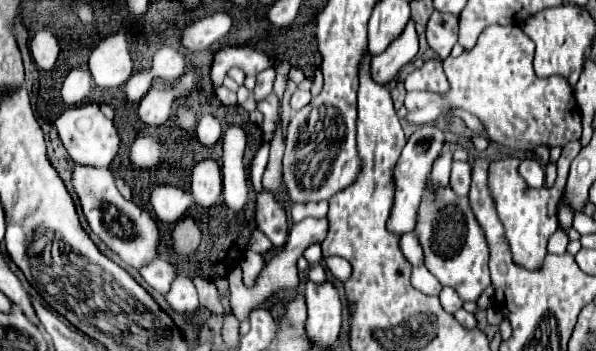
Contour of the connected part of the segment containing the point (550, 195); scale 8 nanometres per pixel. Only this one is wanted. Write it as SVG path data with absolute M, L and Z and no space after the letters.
M508 156L508 158L492 162L490 172L488 172L488 186L496 200L496 210L504 224L514 262L522 264L528 270L540 270L544 256L546 256L548 236L552 236L554 230L558 228L558 218L556 218L558 210L556 208L558 208L558 200L560 200L562 188L564 188L562 180L566 180L566 178L560 176L552 188L546 188L546 186L530 188L526 184L526 180L518 174L518 166L520 166L520 158L516 158L516 156Z

